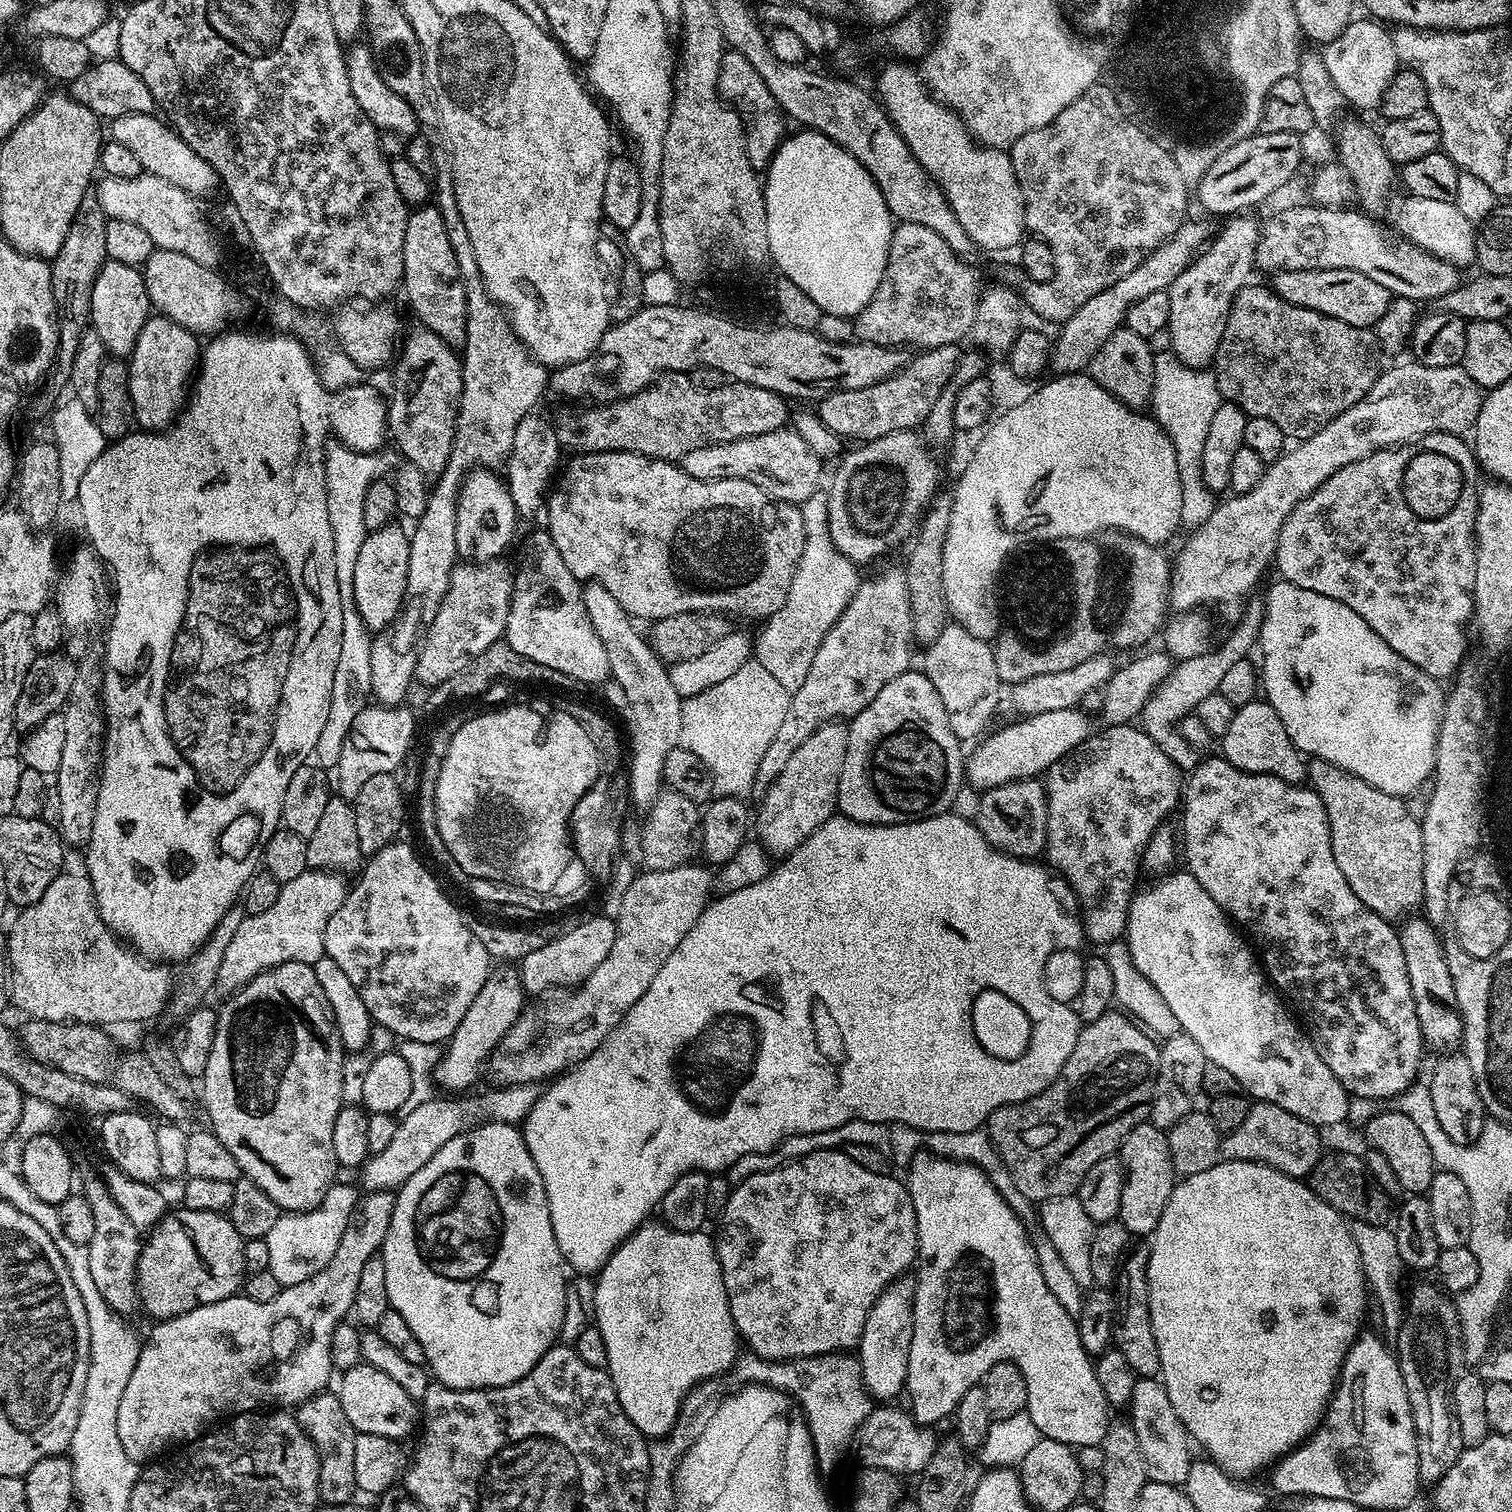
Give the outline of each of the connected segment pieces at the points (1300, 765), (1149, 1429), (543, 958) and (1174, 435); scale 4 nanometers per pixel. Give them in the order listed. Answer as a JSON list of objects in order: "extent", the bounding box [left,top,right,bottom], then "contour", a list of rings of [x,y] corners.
[{"extent":[1222,700,1308,785],"contour":[[[1260,700],[1254,701],[1253,704],[1245,702],[1236,708],[1234,718],[1230,722],[1230,730],[1226,730],[1222,737],[1223,759],[1247,772],[1276,776],[1287,784],[1303,785],[1308,775],[1305,757],[1294,746],[1290,734],[1286,734],[1286,726],[1282,726],[1282,718],[1278,718],[1271,704]]]},{"extent":[1130,1378,1194,1486],"contour":[[[1156,1378],[1137,1379],[1130,1401],[1131,1408],[1132,1429],[1134,1434],[1138,1434],[1138,1446],[1142,1446],[1142,1458],[1146,1458],[1149,1481],[1184,1486],[1194,1461],[1192,1454],[1194,1444],[1182,1418],[1178,1418],[1178,1414],[1174,1411],[1170,1394],[1166,1394],[1163,1383]]]},{"extent":[522,914,615,992],"contour":[[[603,914],[592,917],[589,915],[582,922],[582,926],[577,927],[570,934],[563,934],[556,940],[547,941],[540,950],[525,956],[522,961],[525,986],[532,992],[544,992],[547,988],[568,990],[583,984],[589,974],[600,965],[602,958],[610,954],[610,946],[614,946],[615,937],[615,919]]]},{"extent":[1150,358,1222,468],"contour":[[[1176,358],[1171,360],[1169,364],[1161,363],[1156,369],[1150,412],[1171,436],[1176,456],[1180,459],[1180,468],[1190,468],[1190,464],[1202,464],[1208,431],[1216,411],[1220,409],[1222,397],[1212,370],[1191,368]]]}]

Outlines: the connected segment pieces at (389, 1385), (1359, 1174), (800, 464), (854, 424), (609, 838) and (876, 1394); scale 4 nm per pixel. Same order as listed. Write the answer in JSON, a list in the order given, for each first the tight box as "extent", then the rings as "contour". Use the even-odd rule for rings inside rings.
[{"extent":[338,1362,417,1442],"contour":[[[362,1362],[356,1368],[351,1368],[348,1372],[343,1373],[339,1379],[338,1395],[342,1402],[342,1410],[346,1410],[346,1418],[350,1418],[350,1426],[354,1426],[357,1433],[381,1435],[382,1438],[400,1442],[403,1441],[403,1436],[408,1436],[412,1431],[414,1431],[413,1433],[417,1431],[417,1401],[412,1400],[410,1394],[406,1394],[406,1390],[402,1390],[402,1386],[398,1386],[398,1382],[394,1382],[394,1378],[390,1378],[390,1374],[382,1374],[382,1370],[378,1370],[373,1364]]]},{"extent":[1310,1152,1393,1228],"contour":[[[1340,1152],[1337,1156],[1325,1155],[1310,1173],[1310,1187],[1317,1196],[1349,1221],[1361,1220],[1379,1228],[1393,1223],[1393,1197],[1378,1187],[1376,1179],[1368,1172],[1363,1155],[1355,1156],[1352,1152]]]},{"extent":[682,426,821,506],"contour":[[[785,426],[774,430],[770,434],[758,434],[751,436],[748,440],[735,440],[725,444],[711,444],[698,450],[692,450],[682,458],[682,467],[685,472],[698,478],[699,480],[749,480],[754,482],[759,488],[773,490],[780,488],[779,499],[785,500],[787,504],[797,506],[803,505],[805,500],[821,491],[820,486],[820,460],[816,457],[817,449],[809,444],[799,431]]]},{"extent":[818,344,961,442],"contour":[[[943,344],[940,348],[929,348],[921,360],[916,360],[889,380],[866,386],[862,390],[842,390],[825,396],[818,404],[821,424],[829,433],[845,436],[855,442],[877,440],[891,432],[916,430],[927,421],[938,394],[950,382],[958,366],[961,349],[954,344]]]},{"extent":[570,783,630,882],"contour":[[[622,783],[612,784],[609,788],[593,787],[574,806],[570,821],[570,839],[574,842],[575,852],[582,859],[588,873],[593,879],[606,882],[610,879],[612,867],[621,853],[620,827],[624,824],[624,811],[630,808],[629,789]]]},{"extent":[858,1278,918,1402],"contour":[[[898,1278],[885,1289],[883,1295],[876,1300],[876,1305],[868,1311],[866,1326],[860,1335],[858,1345],[858,1359],[861,1368],[861,1378],[867,1393],[873,1401],[892,1402],[899,1392],[905,1391],[908,1382],[908,1355],[914,1346],[912,1340],[916,1336],[916,1316],[918,1317],[918,1305],[916,1299],[916,1286],[911,1279]]]}]

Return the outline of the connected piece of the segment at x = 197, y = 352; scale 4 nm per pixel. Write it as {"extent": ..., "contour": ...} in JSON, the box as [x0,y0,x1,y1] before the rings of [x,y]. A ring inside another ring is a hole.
{"extent":[126,314,202,430],"contour":[[[159,314],[149,315],[132,351],[132,365],[127,365],[126,368],[126,383],[130,404],[134,409],[134,420],[136,416],[137,422],[140,423],[137,425],[148,430],[167,429],[173,423],[172,415],[185,407],[186,397],[190,392],[190,381],[202,356],[202,344],[199,342],[201,343],[197,333],[182,327],[178,321]]]}

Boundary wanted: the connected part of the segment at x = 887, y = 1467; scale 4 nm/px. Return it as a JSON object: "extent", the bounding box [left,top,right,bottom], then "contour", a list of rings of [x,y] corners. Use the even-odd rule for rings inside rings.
{"extent":[854,1406,938,1478],"contour":[[[896,1406],[873,1407],[859,1431],[855,1435],[854,1452],[860,1455],[864,1468],[877,1468],[880,1471],[892,1472],[895,1476],[907,1478],[908,1475],[919,1474],[930,1462],[938,1440],[932,1437],[925,1427],[917,1424],[907,1411]]]}

